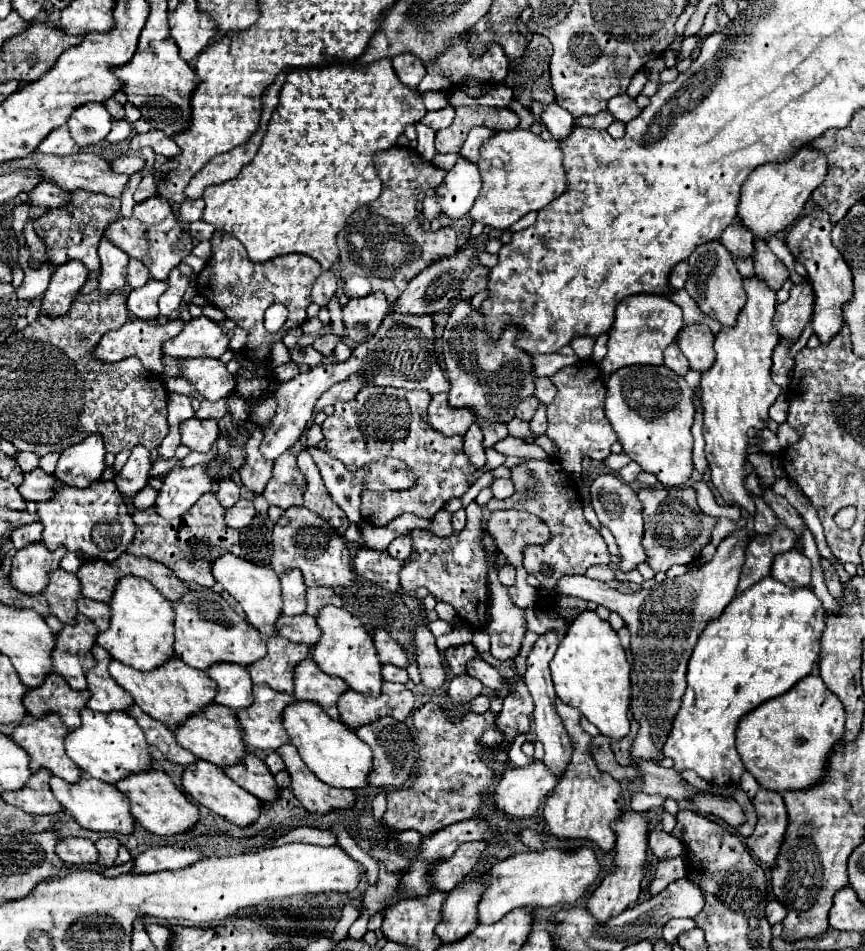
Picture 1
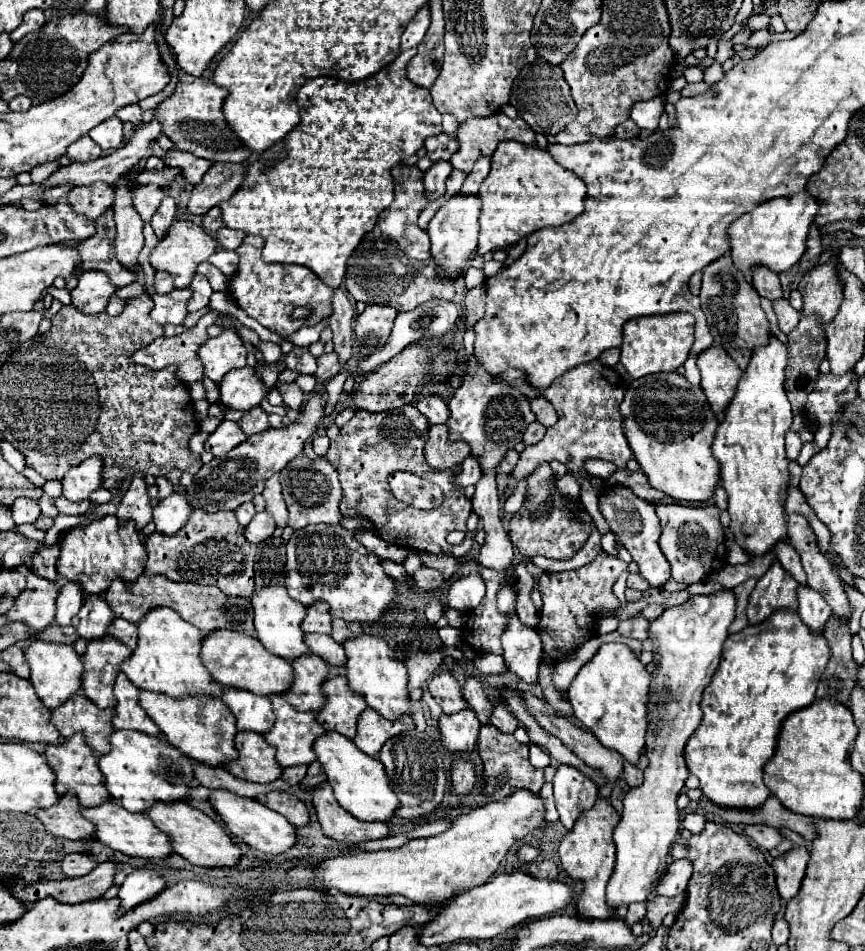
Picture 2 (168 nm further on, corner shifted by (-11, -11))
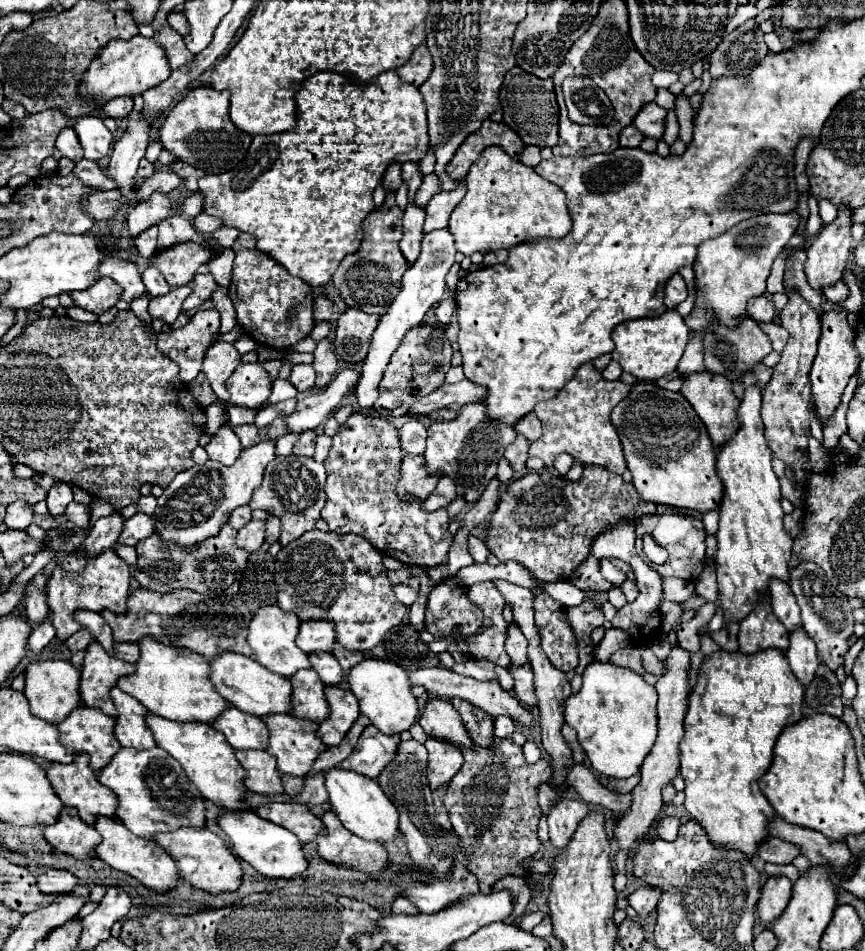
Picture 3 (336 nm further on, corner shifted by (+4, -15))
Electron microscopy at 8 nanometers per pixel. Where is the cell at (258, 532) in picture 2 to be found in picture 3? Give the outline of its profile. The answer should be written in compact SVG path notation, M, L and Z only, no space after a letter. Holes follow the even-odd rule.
M252 519L252 521L248 521L242 529L238 529L236 545L238 545L240 549L246 549L248 553L260 549L262 541L264 541L264 521Z

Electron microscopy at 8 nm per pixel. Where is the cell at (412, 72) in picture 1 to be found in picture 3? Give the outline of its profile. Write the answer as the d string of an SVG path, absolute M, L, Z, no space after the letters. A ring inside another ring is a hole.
M426 43L418 45L414 49L414 53L410 55L410 59L402 67L396 69L396 73L402 81L408 81L416 87L420 87L428 79L430 71L432 71L432 57L430 57L430 51L428 51Z

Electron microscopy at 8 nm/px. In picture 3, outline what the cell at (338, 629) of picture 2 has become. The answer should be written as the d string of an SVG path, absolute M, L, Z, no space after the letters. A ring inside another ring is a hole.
M334 643L332 655L340 661L340 665L342 665L344 671L346 671L348 667L352 667L352 663L364 659L364 653L360 653L360 651L348 651L348 649L344 649L340 643Z

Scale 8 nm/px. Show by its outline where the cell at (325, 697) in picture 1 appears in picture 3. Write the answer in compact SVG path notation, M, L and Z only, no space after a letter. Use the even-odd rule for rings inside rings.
M338 685L326 687L324 695L330 705L330 715L320 723L316 735L320 735L324 745L340 745L348 729L360 717L358 703L350 689L344 689Z

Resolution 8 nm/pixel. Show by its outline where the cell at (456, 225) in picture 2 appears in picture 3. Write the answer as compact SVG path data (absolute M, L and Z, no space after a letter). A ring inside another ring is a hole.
M448 227L444 229L436 229L436 231L430 231L422 237L422 253L420 257L406 269L404 273L404 279L402 279L402 291L396 295L396 299L392 301L390 309L386 315L380 317L380 323L378 323L378 329L374 331L374 339L372 339L372 345L370 345L370 351L362 363L362 377L356 385L356 397L358 397L358 407L362 409L370 409L372 403L376 401L376 387L382 379L382 373L384 373L384 367L388 365L388 359L390 355L396 351L396 347L400 345L402 337L406 335L408 329L416 327L422 323L426 311L442 301L444 293L446 293L446 275L450 271L450 267L454 265L454 257L456 257L456 241L452 237L452 233L448 231Z

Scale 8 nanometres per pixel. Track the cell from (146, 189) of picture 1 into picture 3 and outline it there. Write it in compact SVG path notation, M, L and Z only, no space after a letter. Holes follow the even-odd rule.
M152 225L146 231L142 231L138 237L134 237L134 245L138 247L144 259L148 259L156 251L156 235L158 235L158 227Z

